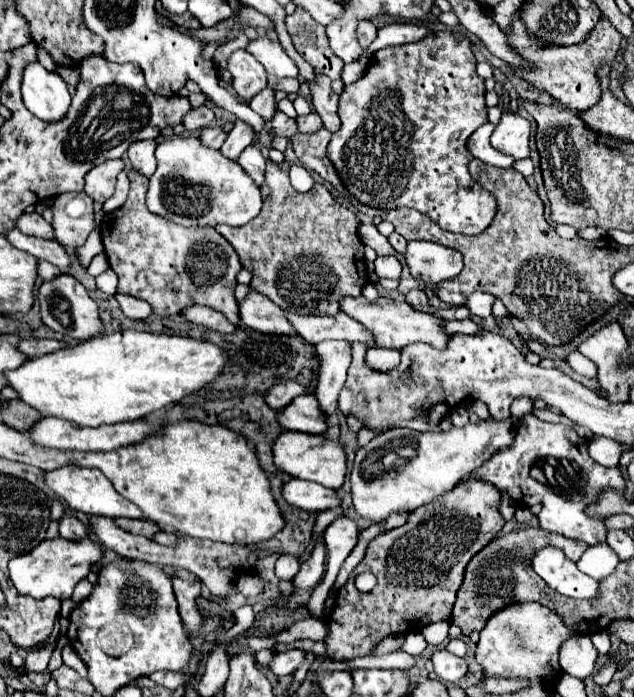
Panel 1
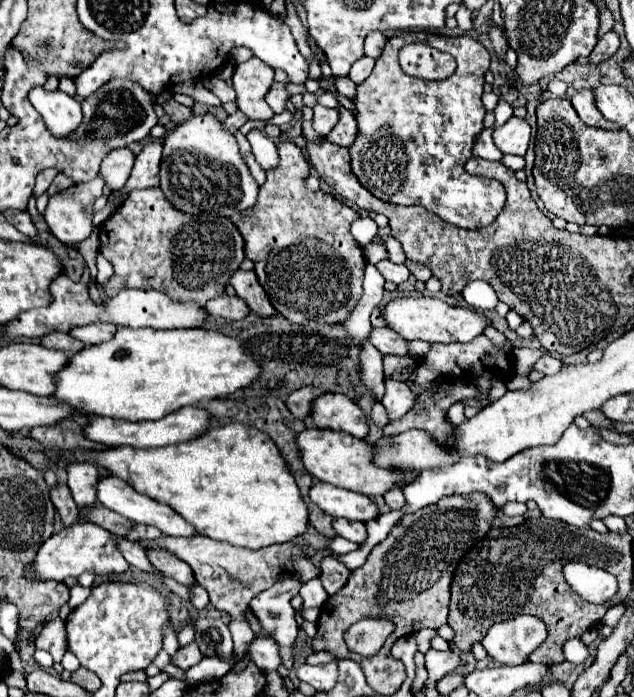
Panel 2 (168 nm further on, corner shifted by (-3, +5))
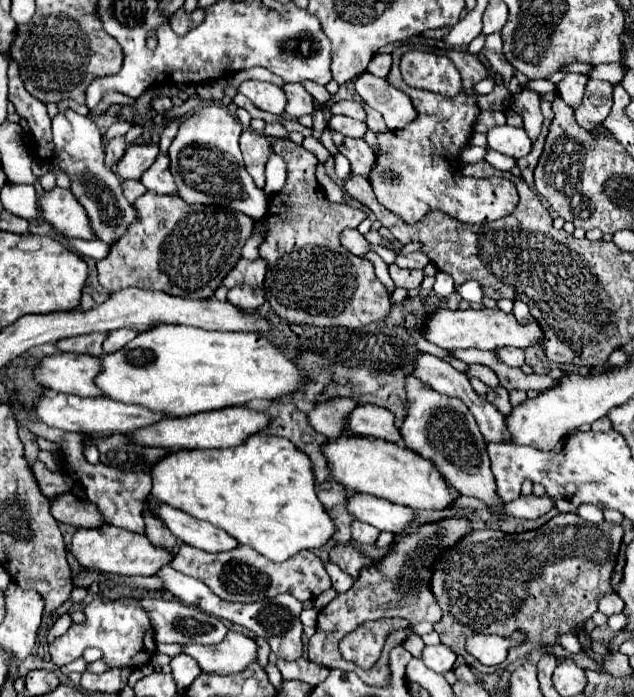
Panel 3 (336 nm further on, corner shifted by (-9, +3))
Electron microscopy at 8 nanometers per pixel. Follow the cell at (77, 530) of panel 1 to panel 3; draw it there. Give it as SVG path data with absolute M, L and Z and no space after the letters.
M39 459L31 465L33 469L33 475L37 477L37 483L39 483L39 489L45 497L55 497L63 491L69 491L71 487L71 481L65 477L63 471L55 471L51 473Z

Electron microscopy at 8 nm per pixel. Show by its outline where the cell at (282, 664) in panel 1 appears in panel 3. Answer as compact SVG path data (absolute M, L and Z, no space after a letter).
M229 631L225 641L217 645L183 645L183 653L191 655L205 673L239 673L257 659L257 645L243 633Z

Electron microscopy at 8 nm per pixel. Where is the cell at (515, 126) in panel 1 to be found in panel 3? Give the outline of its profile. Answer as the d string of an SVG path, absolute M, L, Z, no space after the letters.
M511 125L493 127L487 133L487 145L513 159L521 159L531 153L531 141L529 141L525 129L511 127Z

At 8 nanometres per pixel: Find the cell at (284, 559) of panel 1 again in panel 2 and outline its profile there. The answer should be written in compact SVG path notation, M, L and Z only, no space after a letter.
M335 537L331 543L329 543L329 547L327 547L327 553L347 553L347 551L355 551L355 547L359 547L359 545L351 545L351 543L347 543L345 539L339 539L339 537Z

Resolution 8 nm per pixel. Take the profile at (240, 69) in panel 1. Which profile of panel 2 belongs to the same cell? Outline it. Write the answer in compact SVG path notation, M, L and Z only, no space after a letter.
M251 57L235 67L233 87L237 91L237 105L251 121L273 117L271 107L265 103L265 93L273 83L273 69L259 57Z

